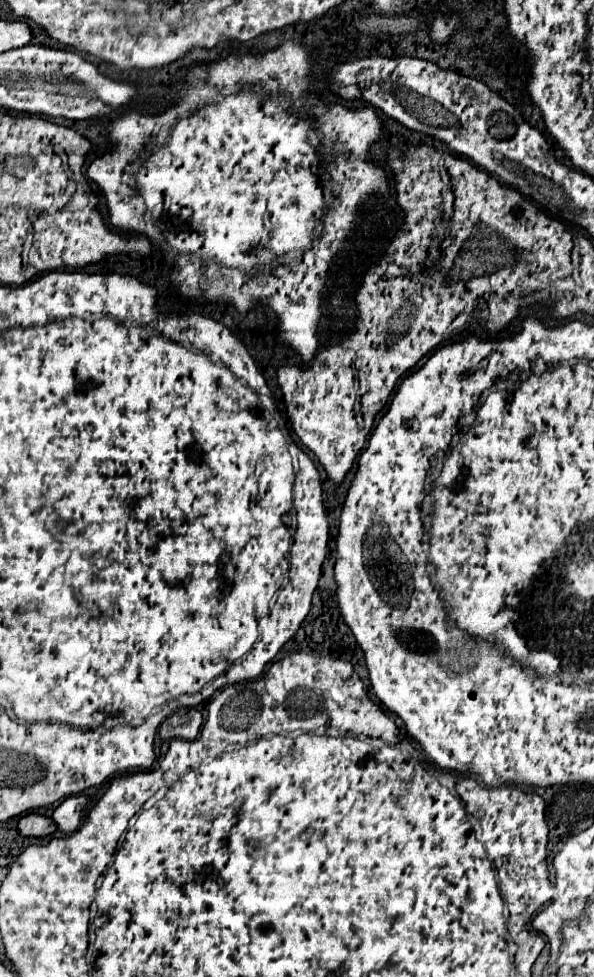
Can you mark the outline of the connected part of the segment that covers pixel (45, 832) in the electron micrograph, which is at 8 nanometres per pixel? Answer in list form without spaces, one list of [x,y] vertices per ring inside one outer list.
[[[26,814],[18,822],[18,832],[24,838],[46,838],[56,832],[56,826],[50,818],[40,814]]]

